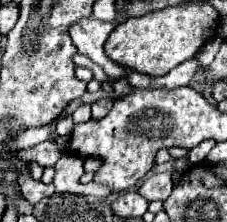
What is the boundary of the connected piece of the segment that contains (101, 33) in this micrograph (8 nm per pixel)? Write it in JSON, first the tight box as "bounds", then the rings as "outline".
{"bounds":[70,19,126,79],"outline":[[[82,19],[82,23],[74,23],[74,27],[70,27],[70,37],[72,43],[76,45],[80,55],[90,57],[94,63],[98,63],[112,79],[122,79],[126,75],[126,69],[116,65],[106,53],[104,53],[104,41],[106,41],[106,33],[110,33],[114,29],[112,23],[100,21],[100,19]]]}

